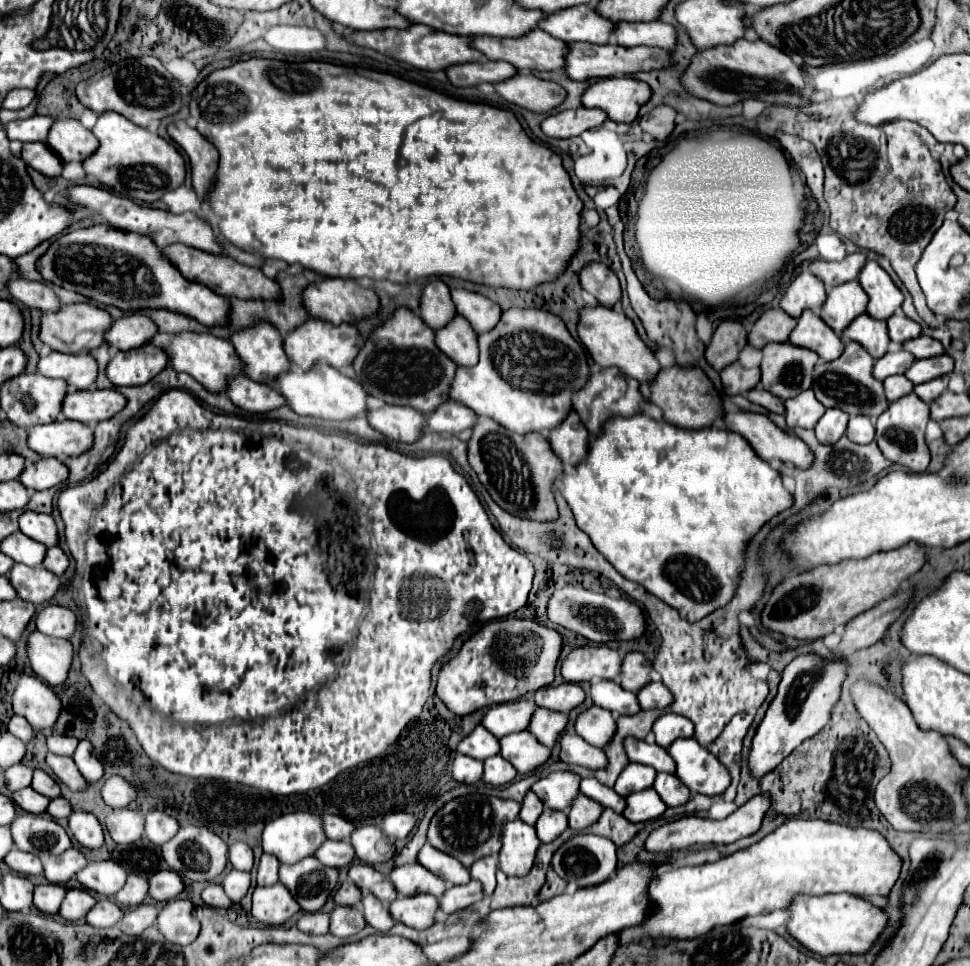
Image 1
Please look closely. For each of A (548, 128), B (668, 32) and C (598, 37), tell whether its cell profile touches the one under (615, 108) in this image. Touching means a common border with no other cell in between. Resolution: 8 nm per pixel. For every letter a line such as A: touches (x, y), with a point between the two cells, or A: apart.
A: touches (597, 107)
B: apart
C: apart

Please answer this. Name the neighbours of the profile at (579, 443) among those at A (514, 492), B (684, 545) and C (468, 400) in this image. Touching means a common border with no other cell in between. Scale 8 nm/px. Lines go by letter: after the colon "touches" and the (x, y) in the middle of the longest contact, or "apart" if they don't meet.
A: touches (551, 447)
B: touches (586, 455)
C: touches (560, 423)

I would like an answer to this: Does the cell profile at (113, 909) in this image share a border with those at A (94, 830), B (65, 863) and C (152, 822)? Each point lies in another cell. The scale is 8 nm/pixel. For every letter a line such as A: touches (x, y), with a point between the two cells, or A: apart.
A: apart
B: apart
C: apart

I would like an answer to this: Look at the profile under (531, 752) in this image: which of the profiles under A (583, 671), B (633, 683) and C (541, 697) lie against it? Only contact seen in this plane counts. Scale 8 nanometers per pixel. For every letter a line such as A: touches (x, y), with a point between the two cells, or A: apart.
A: apart
B: apart
C: apart

